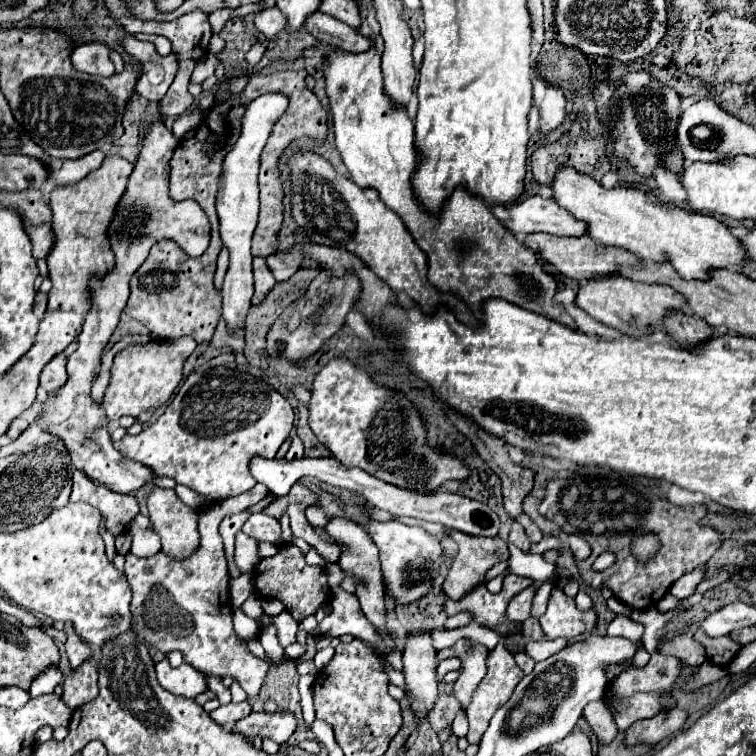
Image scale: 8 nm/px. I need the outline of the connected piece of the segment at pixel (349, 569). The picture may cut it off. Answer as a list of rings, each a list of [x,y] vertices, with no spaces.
[[[332,518],[326,526],[326,532],[338,542],[342,544],[346,550],[340,556],[338,566],[342,568],[342,572],[350,578],[356,580],[356,592],[354,596],[360,602],[360,608],[364,612],[364,616],[370,620],[372,626],[376,628],[386,628],[386,614],[384,614],[384,584],[382,584],[382,574],[380,574],[380,560],[378,560],[378,548],[372,542],[372,538],[366,534],[366,530],[346,518]]]

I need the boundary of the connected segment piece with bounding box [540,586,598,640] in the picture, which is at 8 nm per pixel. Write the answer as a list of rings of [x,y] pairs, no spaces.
[[[554,586],[552,602],[546,614],[540,618],[542,632],[546,640],[554,638],[576,638],[584,632],[592,632],[598,624],[598,614],[594,608],[578,610],[574,598],[566,596],[560,586]]]

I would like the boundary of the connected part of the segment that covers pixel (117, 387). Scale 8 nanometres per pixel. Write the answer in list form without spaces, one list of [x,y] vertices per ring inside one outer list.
[[[190,336],[176,340],[150,340],[146,344],[130,344],[114,356],[112,378],[106,388],[102,408],[108,420],[118,420],[120,416],[138,416],[146,408],[160,408],[168,402],[172,392],[182,380],[184,360],[194,352],[196,342]]]

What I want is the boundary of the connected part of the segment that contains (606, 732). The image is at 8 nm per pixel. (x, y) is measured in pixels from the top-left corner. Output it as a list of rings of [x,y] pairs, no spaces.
[[[602,700],[588,703],[583,710],[583,717],[592,726],[600,744],[608,744],[610,740],[616,738],[616,734],[618,734],[616,722]]]

